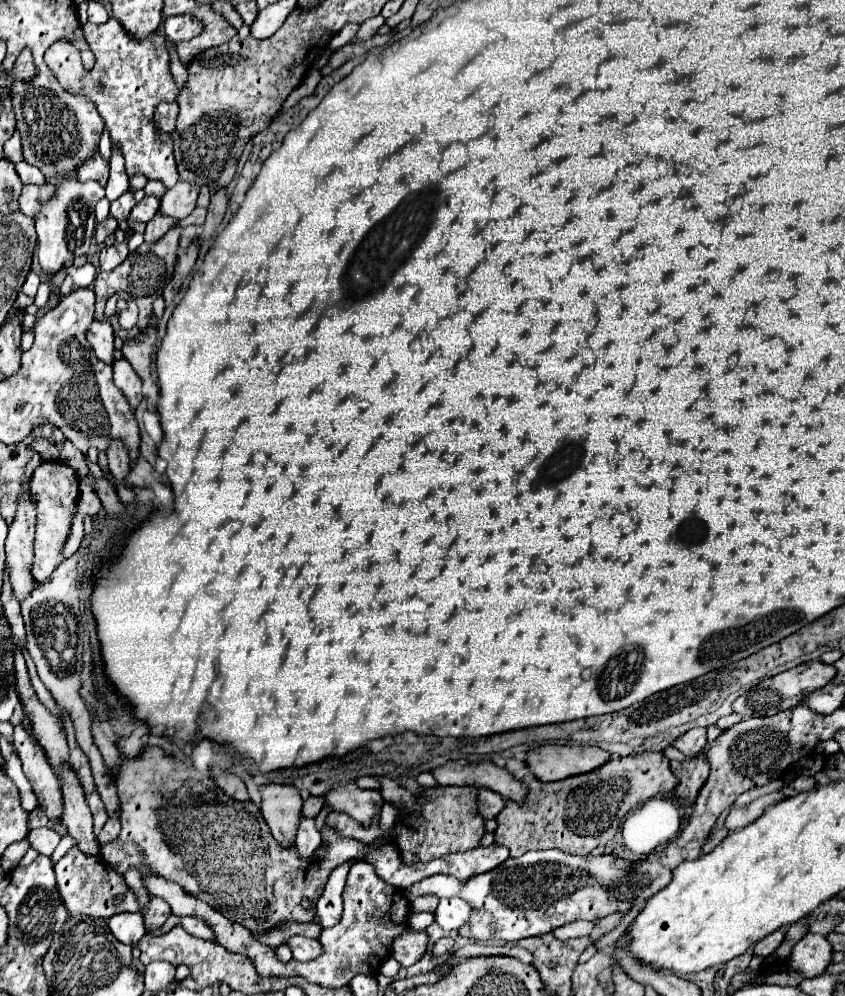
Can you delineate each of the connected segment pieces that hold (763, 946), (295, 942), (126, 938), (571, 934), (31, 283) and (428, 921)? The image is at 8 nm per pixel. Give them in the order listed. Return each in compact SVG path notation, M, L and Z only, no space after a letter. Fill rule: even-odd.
M780 928L780 930L772 932L772 936L768 936L768 938L760 940L760 942L756 942L756 946L754 946L754 954L756 954L756 956L762 956L762 958L770 956L770 954L782 944L784 934L786 934L786 928Z
M290 936L286 940L286 944L290 946L290 950L294 954L294 960L298 960L298 962L314 960L322 950L322 946L316 938L306 938L306 936Z
M130 912L108 918L108 928L122 944L134 944L146 934L144 918L140 914L130 914Z
M572 922L572 924L564 924L560 928L554 928L552 934L558 940L568 940L568 938L580 938L580 936L590 936L590 932L594 930L592 922Z
M30 272L30 274L28 274L28 278L26 278L26 282L24 282L24 286L22 286L21 291L24 292L26 296L36 296L38 286L40 286L40 278L36 276L36 272Z
M433 912L410 913L408 918L408 924L410 928L416 931L422 931L426 929L435 921Z

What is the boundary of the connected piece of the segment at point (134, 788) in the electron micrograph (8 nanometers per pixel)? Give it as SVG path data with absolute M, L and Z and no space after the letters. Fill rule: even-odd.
M144 746L140 750L140 754L134 758L120 756L118 772L114 778L116 778L116 788L118 788L118 798L120 798L122 830L120 830L120 836L116 840L112 840L112 844L102 844L104 860L118 874L124 874L128 870L128 866L140 868L140 864L148 864L156 874L164 876L166 880L178 882L188 894L192 894L194 898L200 898L202 902L208 902L208 906L212 906L218 912L222 912L224 916L228 916L228 920L238 922L252 932L270 930L274 924L288 922L288 920L296 920L296 922L314 920L316 918L316 902L326 886L330 872L352 858L372 862L378 876L398 890L404 890L410 884L420 882L422 878L432 876L432 874L452 874L464 882L474 874L482 874L482 872L496 868L498 864L502 864L508 858L508 848L498 846L498 844L490 844L488 848L478 846L478 848L462 852L462 854L446 854L436 860L430 860L428 864L406 866L400 862L398 850L388 842L382 846L370 848L358 840L352 840L348 836L340 836L340 832L336 832L332 826L324 826L320 832L322 834L320 848L326 850L326 858L322 862L314 862L316 856L302 858L298 854L296 846L284 848L282 844L278 844L274 840L274 836L272 836L268 824L264 822L254 800L238 802L232 798L226 800L226 798L218 796L214 792L214 788L216 788L214 782L194 768L192 756L186 752L182 752L182 760L178 760L174 754L168 754L160 746ZM304 898L310 900L312 908L302 906Z

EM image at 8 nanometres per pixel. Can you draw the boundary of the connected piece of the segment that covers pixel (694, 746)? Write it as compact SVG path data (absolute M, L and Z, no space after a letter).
M692 728L688 732L684 732L682 736L676 738L676 742L672 742L674 748L678 748L686 758L688 756L696 756L706 748L706 730L704 728Z

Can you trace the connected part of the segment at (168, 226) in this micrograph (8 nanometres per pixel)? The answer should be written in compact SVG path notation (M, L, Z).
M156 214L156 216L146 224L144 242L146 242L146 244L158 242L162 236L166 236L166 234L172 230L174 224L176 224L176 220L172 220L170 216L160 216L160 214Z

